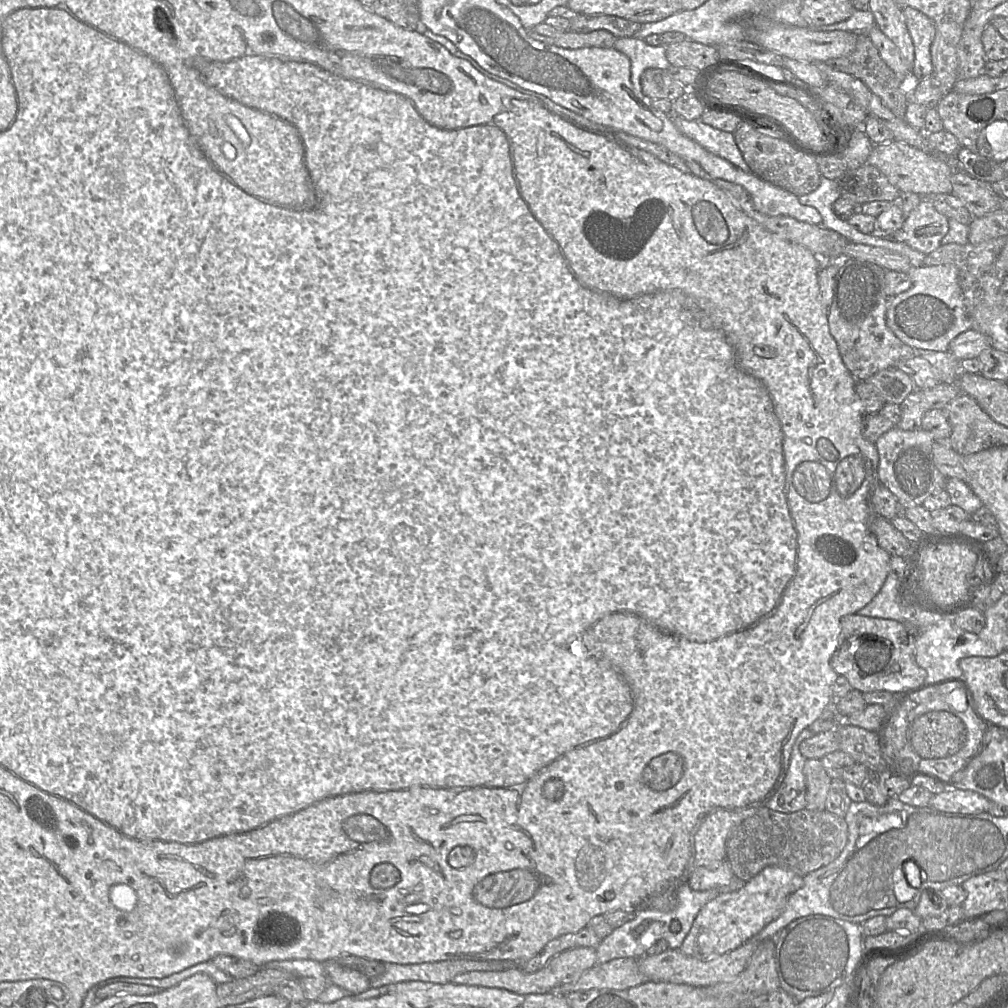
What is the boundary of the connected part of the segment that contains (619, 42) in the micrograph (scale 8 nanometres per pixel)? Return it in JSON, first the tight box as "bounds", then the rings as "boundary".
{"bounds":[614,37,671,102],"boundary":[[[623,37],[616,39],[614,48],[630,59],[634,95],[640,102],[646,102],[641,75],[648,68],[669,70],[671,64],[666,57],[666,45],[651,46],[644,39]]]}

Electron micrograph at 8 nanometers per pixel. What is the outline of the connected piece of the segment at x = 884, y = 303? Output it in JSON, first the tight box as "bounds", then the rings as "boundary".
{"bounds":[828,257,916,381],"boundary":[[[852,257],[834,260],[842,260],[842,265],[837,272],[834,298],[828,309],[828,324],[843,363],[851,375],[857,381],[866,381],[875,373],[894,368],[899,361],[915,356],[916,350],[902,342],[887,326],[886,312],[891,298],[884,293],[886,270],[875,263]]]}

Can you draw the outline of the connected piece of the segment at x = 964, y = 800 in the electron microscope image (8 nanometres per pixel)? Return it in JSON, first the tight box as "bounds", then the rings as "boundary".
{"bounds":[930,788,990,814],"boundary":[[[949,788],[933,795],[930,806],[945,812],[979,814],[988,812],[990,801],[971,790]]]}

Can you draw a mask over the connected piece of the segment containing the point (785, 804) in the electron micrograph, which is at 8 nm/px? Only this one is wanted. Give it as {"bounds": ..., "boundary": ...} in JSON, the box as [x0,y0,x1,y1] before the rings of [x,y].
{"bounds":[766,727,813,813],"boundary":[[[807,727],[796,738],[786,776],[766,807],[783,813],[796,812],[806,807],[806,777],[803,772],[806,758],[801,754],[800,745],[813,735],[813,731]]]}

